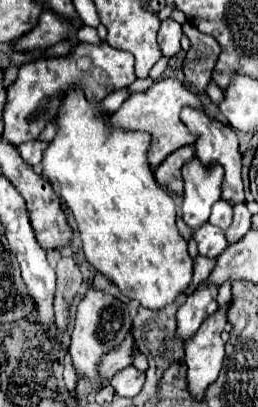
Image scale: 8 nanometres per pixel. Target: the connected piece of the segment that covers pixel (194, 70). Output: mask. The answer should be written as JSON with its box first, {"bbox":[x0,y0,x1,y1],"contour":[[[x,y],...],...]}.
{"bbox":[183,22,221,92],"contour":[[[189,22],[183,24],[183,34],[191,42],[191,48],[183,60],[183,74],[193,88],[197,88],[199,92],[205,92],[211,80],[211,70],[221,52],[219,44],[211,36],[197,32],[197,28],[193,28]]]}

